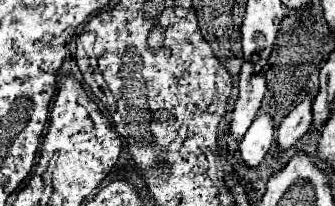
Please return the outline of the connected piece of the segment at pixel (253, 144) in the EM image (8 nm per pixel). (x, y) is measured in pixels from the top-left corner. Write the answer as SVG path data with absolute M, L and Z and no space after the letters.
M257 114L255 122L249 126L249 132L239 144L243 162L249 168L257 168L273 142L273 120L267 114Z

